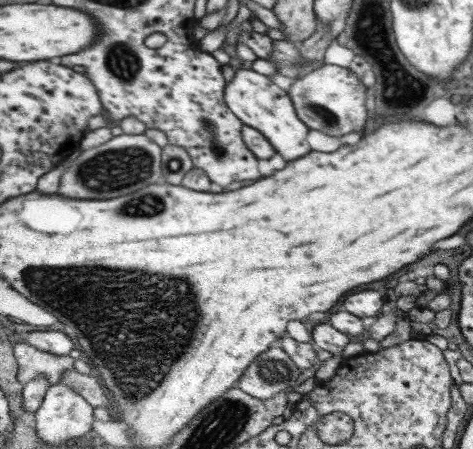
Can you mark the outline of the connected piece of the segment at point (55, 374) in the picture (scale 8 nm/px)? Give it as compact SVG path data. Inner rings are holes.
M13 344L13 356L17 363L17 380L24 385L35 379L37 375L45 375L50 385L59 381L59 376L73 368L73 359L69 355L55 356L41 352L37 348L25 344Z

